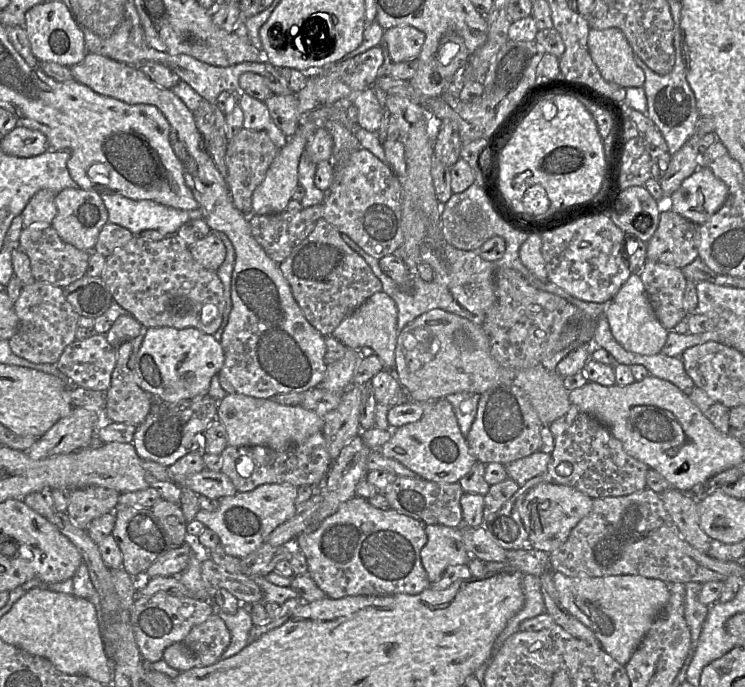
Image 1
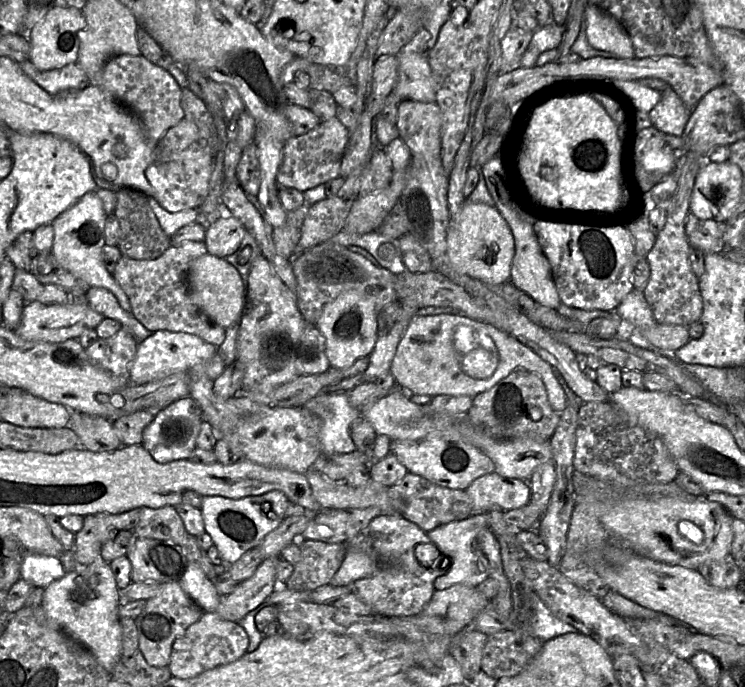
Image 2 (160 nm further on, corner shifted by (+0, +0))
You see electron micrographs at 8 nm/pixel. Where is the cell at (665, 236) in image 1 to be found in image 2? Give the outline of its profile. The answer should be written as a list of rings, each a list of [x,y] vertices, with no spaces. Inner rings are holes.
[[[689,213],[685,222],[685,233],[691,248],[707,253],[722,253],[727,247],[724,242],[725,222],[700,219]]]

